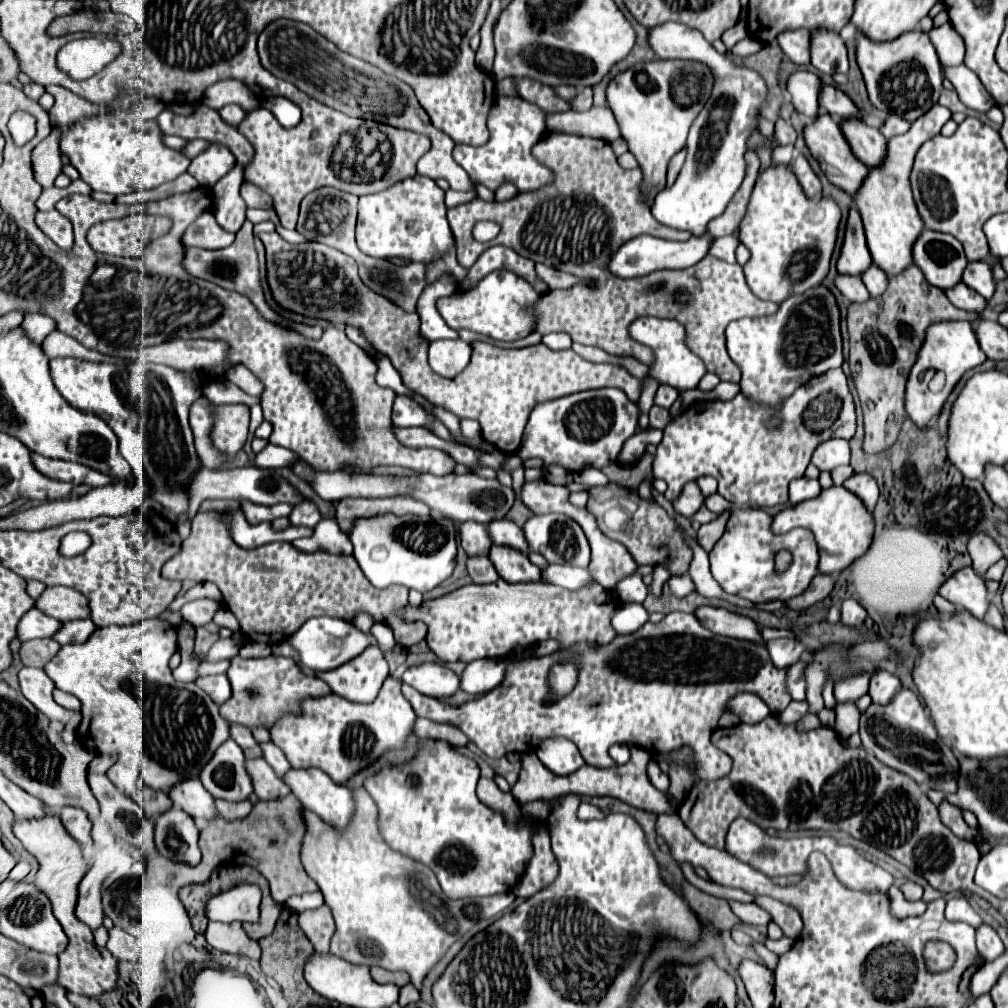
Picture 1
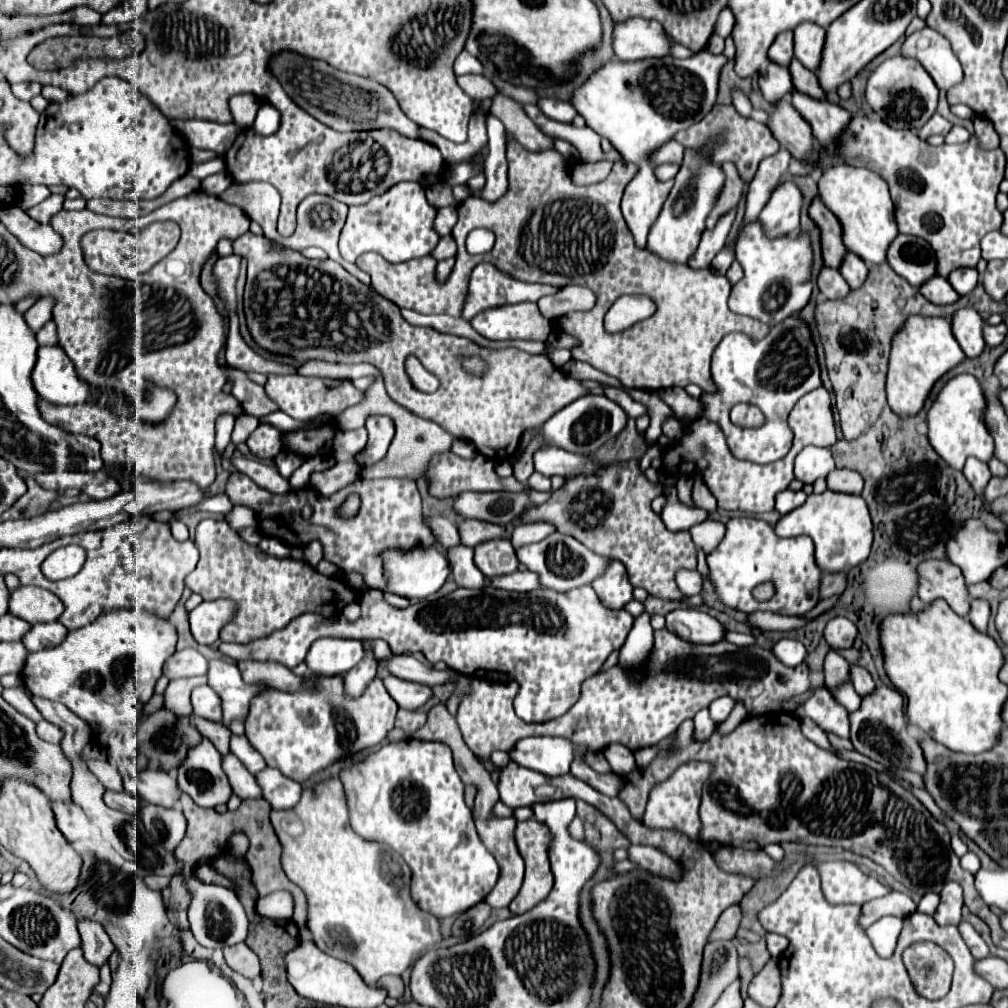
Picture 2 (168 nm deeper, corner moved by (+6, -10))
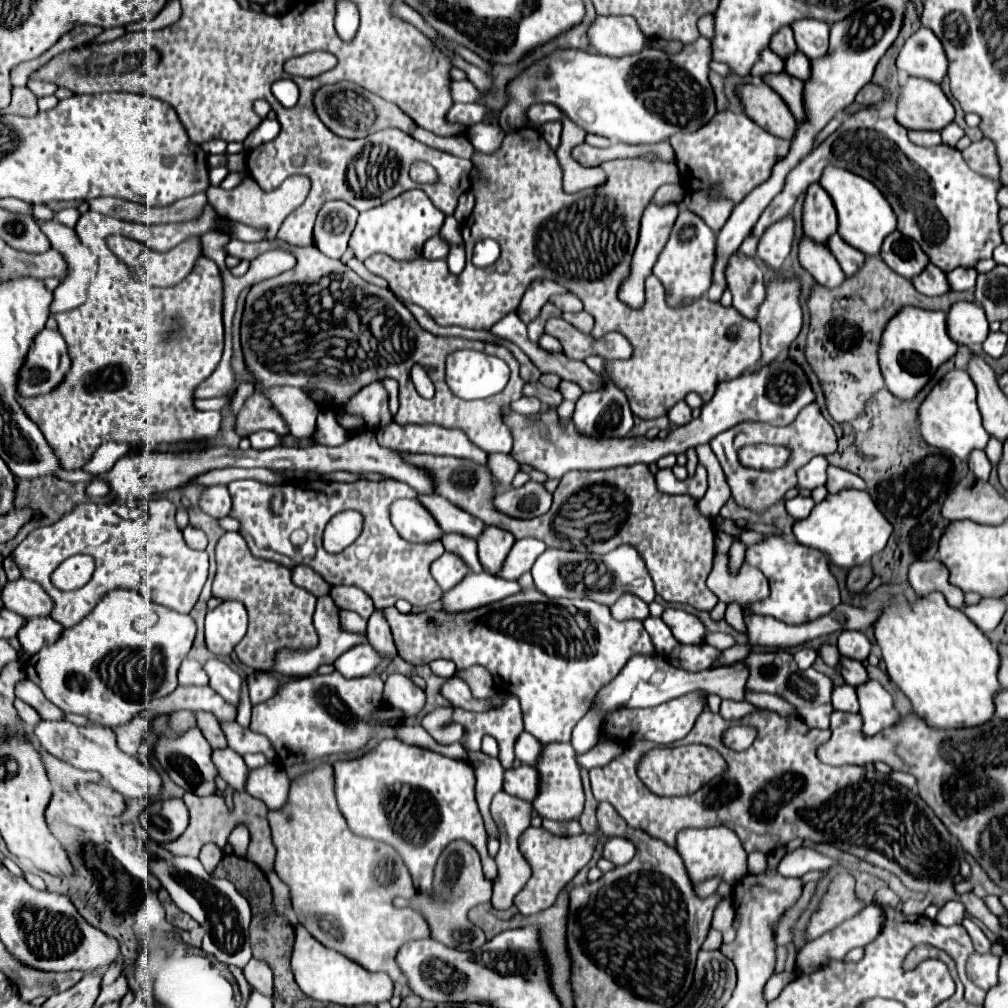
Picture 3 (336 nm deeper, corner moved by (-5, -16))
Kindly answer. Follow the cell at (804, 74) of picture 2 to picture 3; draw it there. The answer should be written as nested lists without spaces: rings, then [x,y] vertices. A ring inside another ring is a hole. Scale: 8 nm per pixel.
[[[796,52],[794,56],[790,56],[786,60],[786,72],[802,82],[806,82],[810,78],[810,60],[802,54],[802,52]]]

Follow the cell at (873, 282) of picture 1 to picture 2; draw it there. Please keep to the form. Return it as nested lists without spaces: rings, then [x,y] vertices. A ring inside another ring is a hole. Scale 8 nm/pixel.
[[[849,252],[849,254],[845,254],[845,258],[839,266],[839,272],[851,288],[859,288],[867,278],[867,264],[857,254]]]

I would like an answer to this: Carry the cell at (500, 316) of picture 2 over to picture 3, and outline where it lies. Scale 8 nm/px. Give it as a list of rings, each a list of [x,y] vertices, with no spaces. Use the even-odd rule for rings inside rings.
[[[534,280],[532,286],[526,290],[520,302],[520,318],[524,324],[530,324],[534,318],[538,318],[542,306],[548,302],[552,294],[562,294],[566,288],[560,288],[560,284],[550,280]]]

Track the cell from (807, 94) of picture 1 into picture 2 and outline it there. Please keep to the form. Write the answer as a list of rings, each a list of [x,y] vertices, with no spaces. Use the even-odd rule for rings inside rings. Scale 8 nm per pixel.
[[[767,62],[759,76],[759,88],[771,104],[775,104],[781,98],[787,98],[789,92],[793,90],[789,70],[785,66],[777,66],[775,62]]]

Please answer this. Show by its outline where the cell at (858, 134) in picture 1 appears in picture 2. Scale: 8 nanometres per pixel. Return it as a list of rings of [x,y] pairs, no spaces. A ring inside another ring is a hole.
[[[791,90],[791,104],[809,122],[815,140],[827,152],[833,152],[837,136],[843,132],[843,126],[847,126],[853,114],[837,104],[811,98],[799,90]]]

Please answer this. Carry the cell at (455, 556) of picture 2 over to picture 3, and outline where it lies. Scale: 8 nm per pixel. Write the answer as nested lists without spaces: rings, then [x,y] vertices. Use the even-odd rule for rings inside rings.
[[[446,534],[442,538],[442,544],[444,544],[446,552],[460,556],[466,562],[466,566],[470,568],[470,572],[478,574],[484,570],[482,564],[478,562],[478,546],[474,540],[466,538],[466,536],[458,536],[458,534]]]

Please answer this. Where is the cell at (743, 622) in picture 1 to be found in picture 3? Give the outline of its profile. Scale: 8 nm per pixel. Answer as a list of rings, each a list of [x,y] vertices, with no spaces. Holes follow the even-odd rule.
[[[666,608],[662,614],[662,620],[668,624],[668,628],[672,630],[674,638],[680,644],[704,644],[704,638],[708,634],[706,626],[692,614],[684,612],[684,610],[674,610],[674,608]]]

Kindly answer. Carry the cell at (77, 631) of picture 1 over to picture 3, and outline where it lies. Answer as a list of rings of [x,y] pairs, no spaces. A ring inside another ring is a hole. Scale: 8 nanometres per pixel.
[[[28,618],[24,628],[18,632],[18,640],[28,654],[42,650],[46,644],[54,644],[62,636],[62,624],[52,618]]]

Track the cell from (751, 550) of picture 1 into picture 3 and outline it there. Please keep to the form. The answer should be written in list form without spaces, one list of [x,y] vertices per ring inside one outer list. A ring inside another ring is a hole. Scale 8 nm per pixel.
[[[768,534],[762,542],[746,548],[746,564],[762,570],[770,582],[770,596],[748,604],[754,614],[768,614],[786,624],[802,624],[826,616],[840,604],[840,588],[834,580],[826,556],[810,546],[786,540],[782,534]]]

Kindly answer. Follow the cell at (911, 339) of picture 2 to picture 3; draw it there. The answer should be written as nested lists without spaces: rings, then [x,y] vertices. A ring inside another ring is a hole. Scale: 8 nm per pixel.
[[[914,306],[902,308],[894,320],[888,322],[880,342],[880,370],[886,380],[886,388],[896,398],[914,400],[930,382],[930,374],[948,362],[956,352],[958,344],[948,336],[944,312],[932,312]]]

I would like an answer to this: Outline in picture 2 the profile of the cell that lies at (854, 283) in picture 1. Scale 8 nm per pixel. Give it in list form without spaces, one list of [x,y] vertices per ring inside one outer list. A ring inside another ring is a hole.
[[[823,266],[821,270],[819,270],[819,276],[817,276],[817,286],[819,286],[819,290],[821,290],[821,294],[825,296],[825,298],[843,298],[843,296],[847,296],[849,294],[849,286],[847,286],[847,282],[843,280],[843,276],[839,274],[839,270],[835,270],[835,268],[827,268],[827,266]]]

